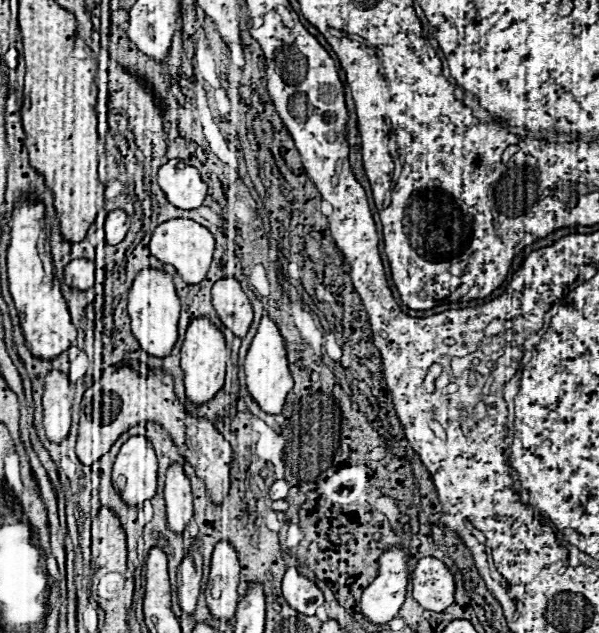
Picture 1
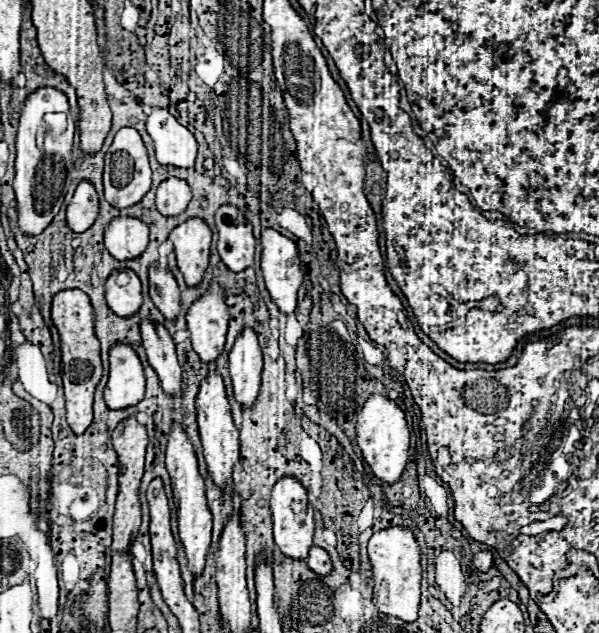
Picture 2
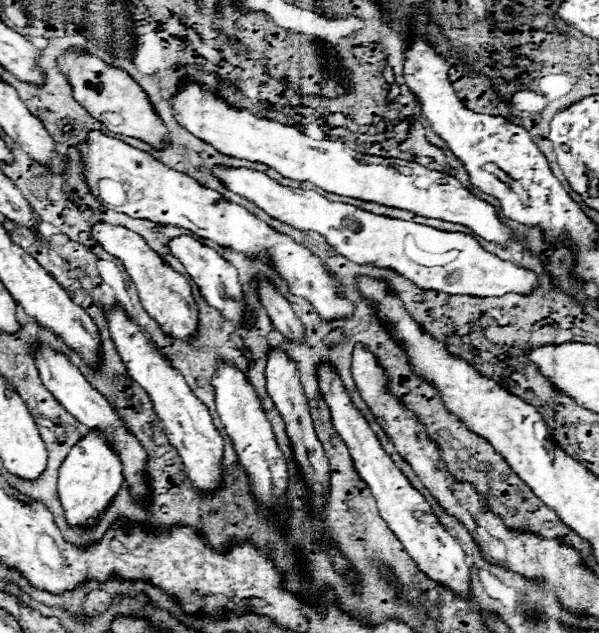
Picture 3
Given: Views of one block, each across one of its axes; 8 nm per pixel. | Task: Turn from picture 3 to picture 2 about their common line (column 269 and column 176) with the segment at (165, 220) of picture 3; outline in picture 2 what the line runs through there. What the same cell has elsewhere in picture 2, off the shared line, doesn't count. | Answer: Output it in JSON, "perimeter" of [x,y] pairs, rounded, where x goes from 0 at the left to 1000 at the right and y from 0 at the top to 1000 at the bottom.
{"perimeter":[[[314,344],[297,354],[280,376],[290,382],[290,401],[314,452],[327,452],[347,420],[354,367],[337,344]]]}

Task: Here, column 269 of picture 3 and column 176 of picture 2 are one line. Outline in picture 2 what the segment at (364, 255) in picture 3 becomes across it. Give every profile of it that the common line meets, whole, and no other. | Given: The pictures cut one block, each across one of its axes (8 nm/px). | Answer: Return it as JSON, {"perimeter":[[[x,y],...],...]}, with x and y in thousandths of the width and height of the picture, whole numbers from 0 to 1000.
{"perimeter":[[[277,281],[260,300],[260,329],[274,341],[294,341],[311,332],[321,303],[304,281]]]}

